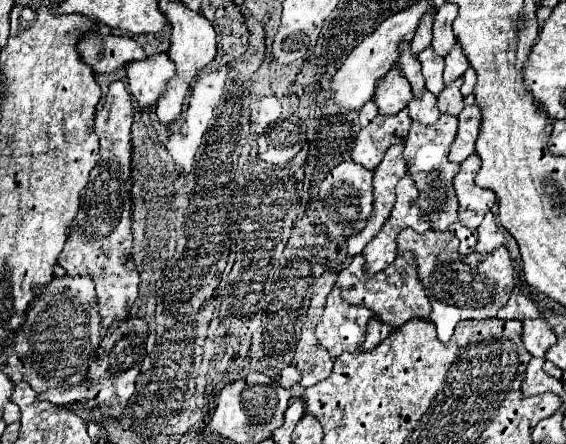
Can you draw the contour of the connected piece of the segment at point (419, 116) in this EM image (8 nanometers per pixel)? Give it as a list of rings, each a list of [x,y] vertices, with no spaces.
[[[425,90],[421,100],[413,98],[411,104],[407,106],[411,120],[415,120],[415,122],[419,122],[419,124],[425,124],[425,126],[435,124],[435,122],[439,120],[439,110],[437,110],[435,104],[437,104],[437,98],[435,98],[431,92]]]

